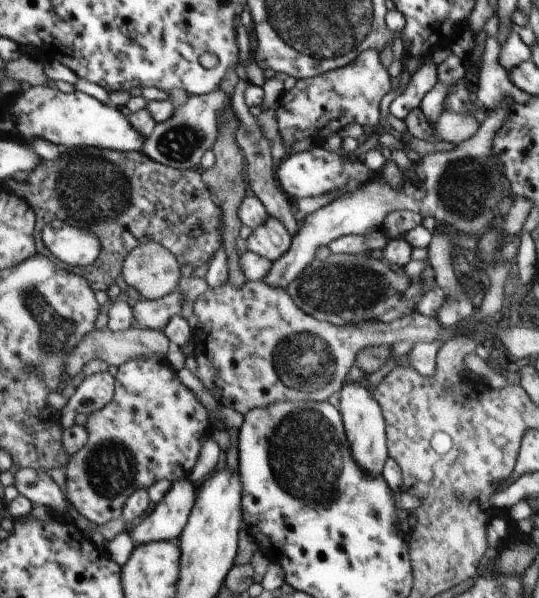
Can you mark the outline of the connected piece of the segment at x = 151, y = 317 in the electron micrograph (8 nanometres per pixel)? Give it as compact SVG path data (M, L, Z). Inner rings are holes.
M176 288L170 295L157 300L138 299L134 307L134 324L139 328L163 331L169 319L181 315L182 293Z

